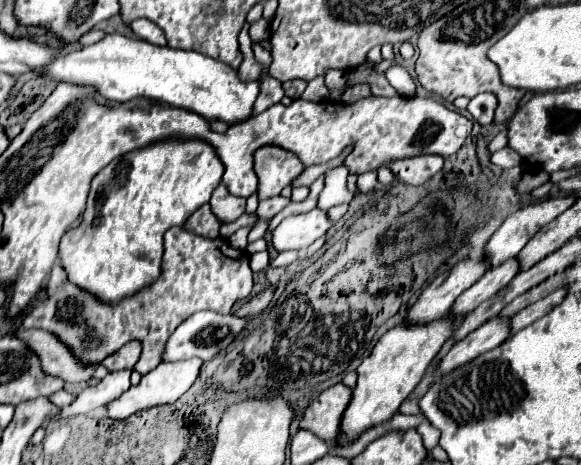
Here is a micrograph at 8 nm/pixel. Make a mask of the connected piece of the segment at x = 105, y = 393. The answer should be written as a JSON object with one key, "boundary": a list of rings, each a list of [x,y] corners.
{"boundary":[[[118,370],[118,372],[108,372],[96,386],[86,388],[84,392],[78,394],[78,398],[62,408],[62,414],[58,418],[68,418],[68,416],[78,416],[78,414],[88,414],[96,408],[102,408],[122,396],[130,388],[130,370]]]}

